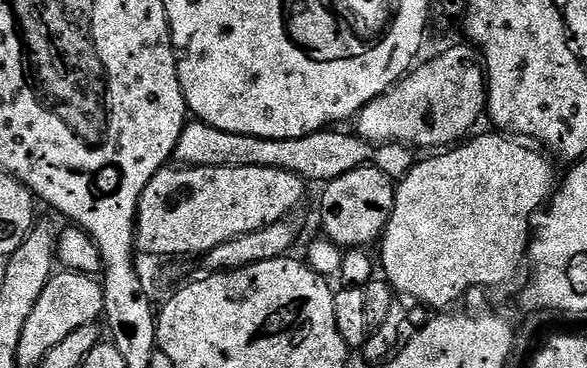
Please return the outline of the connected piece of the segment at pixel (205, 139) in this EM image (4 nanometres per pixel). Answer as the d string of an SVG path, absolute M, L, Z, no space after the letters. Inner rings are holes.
M200 121L186 122L183 133L173 150L173 159L187 167L230 167L247 169L248 167L274 167L300 175L306 181L314 179L318 185L324 185L351 173L355 169L372 164L384 173L388 179L400 181L405 178L409 168L415 162L414 148L403 143L383 143L375 150L356 133L344 135L341 129L317 131L298 139L264 139L243 133L227 133L215 129ZM373 151L377 151L373 155Z

